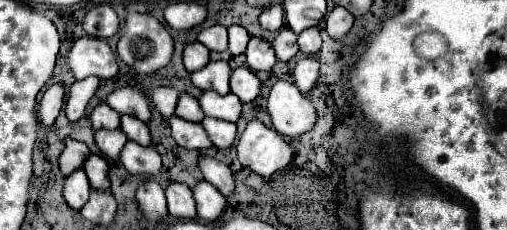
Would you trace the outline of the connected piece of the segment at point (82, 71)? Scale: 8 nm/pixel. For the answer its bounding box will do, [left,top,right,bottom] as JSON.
[68,37,118,79]

